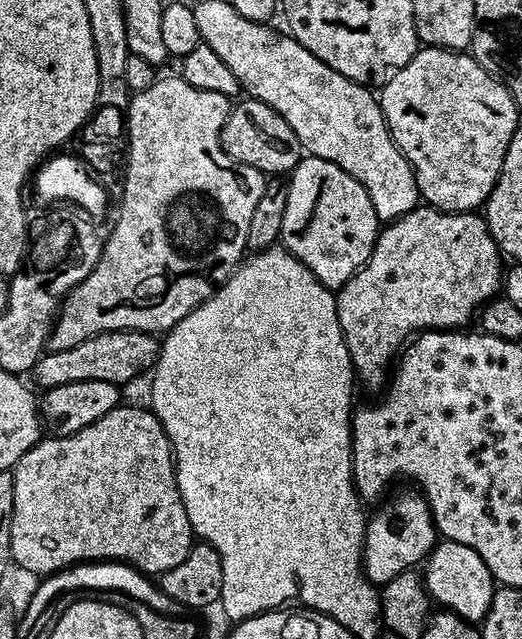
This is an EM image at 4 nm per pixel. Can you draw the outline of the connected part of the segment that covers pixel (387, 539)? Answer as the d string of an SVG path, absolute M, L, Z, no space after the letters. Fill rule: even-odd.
M420 492L412 493L399 495L393 502L393 510L381 510L374 518L372 515L366 521L365 543L361 549L361 568L365 572L365 577L374 584L394 580L395 576L399 576L405 570L414 569L418 564L424 563L439 541L437 525L433 522L433 513L429 511L425 495Z

